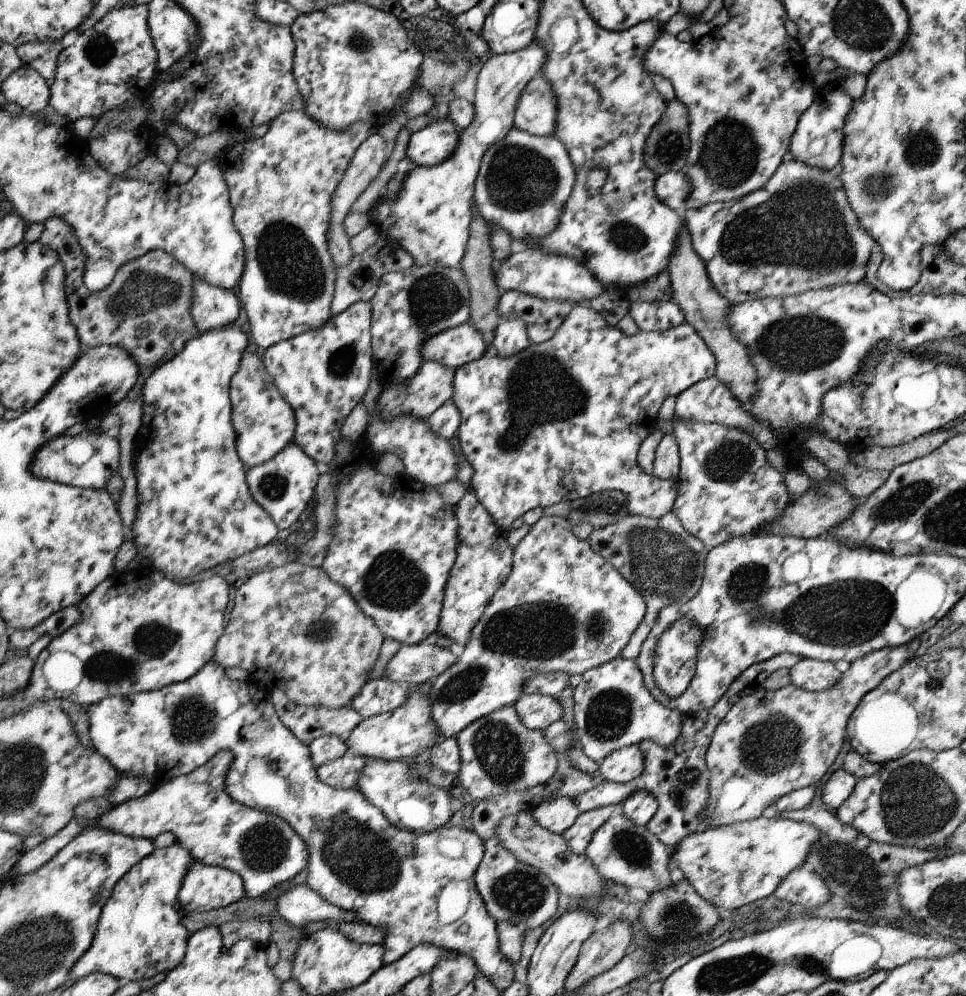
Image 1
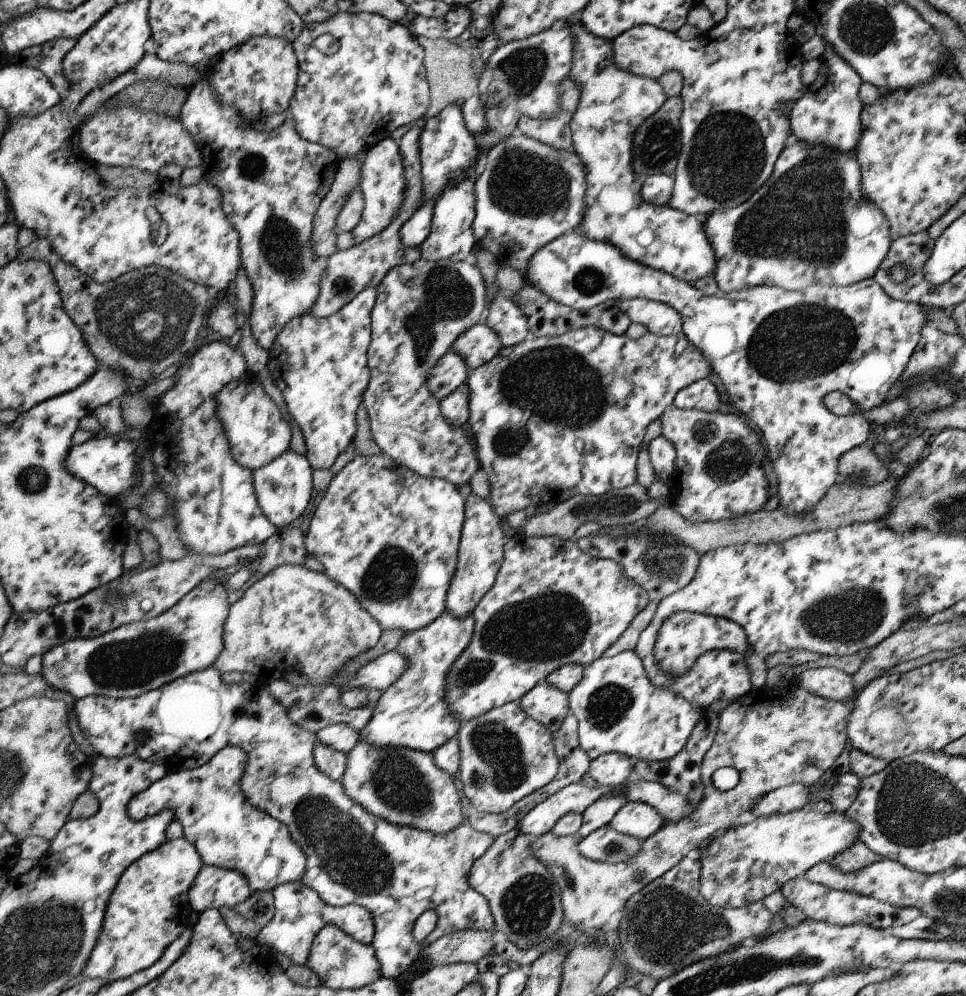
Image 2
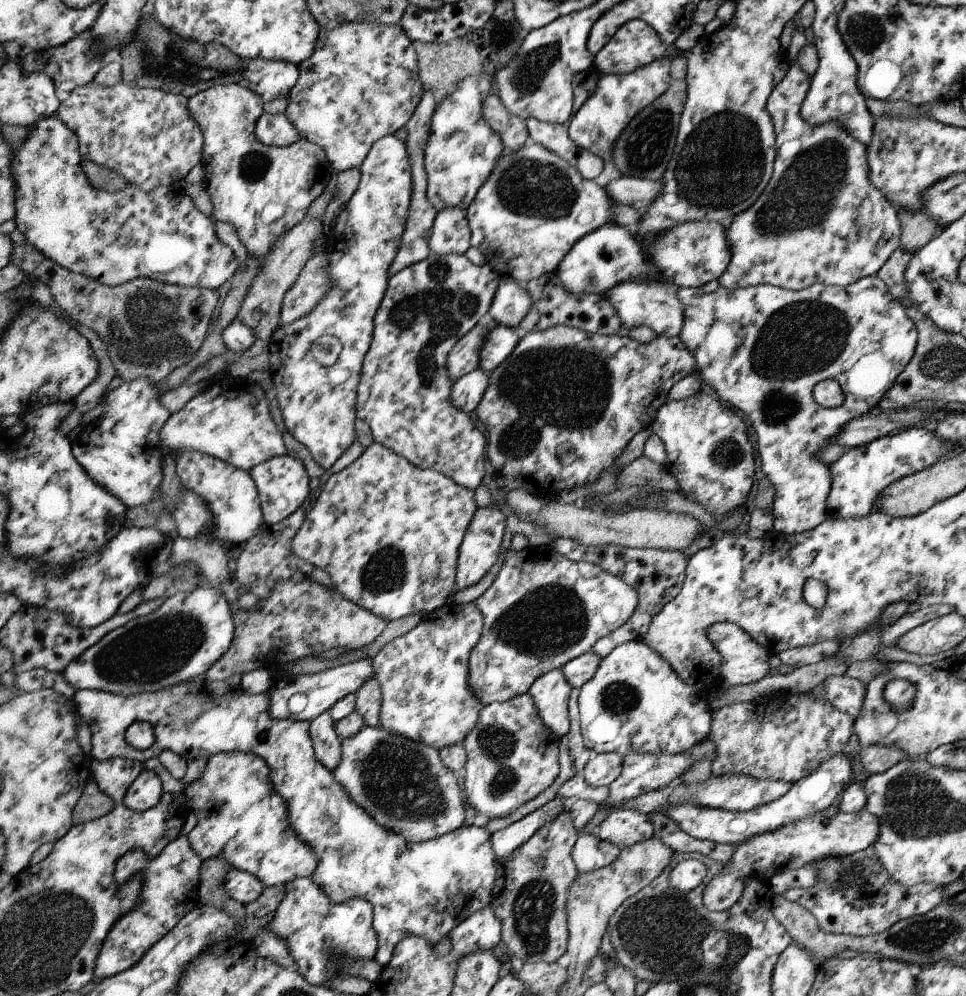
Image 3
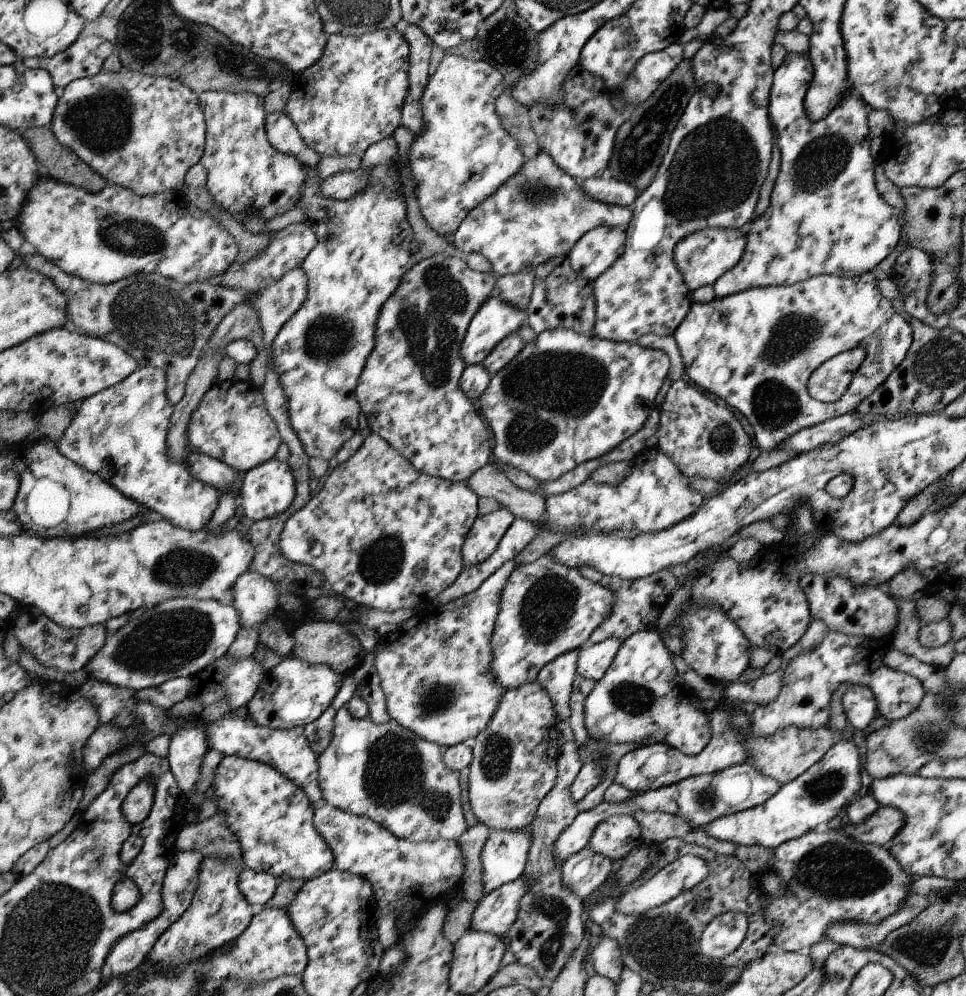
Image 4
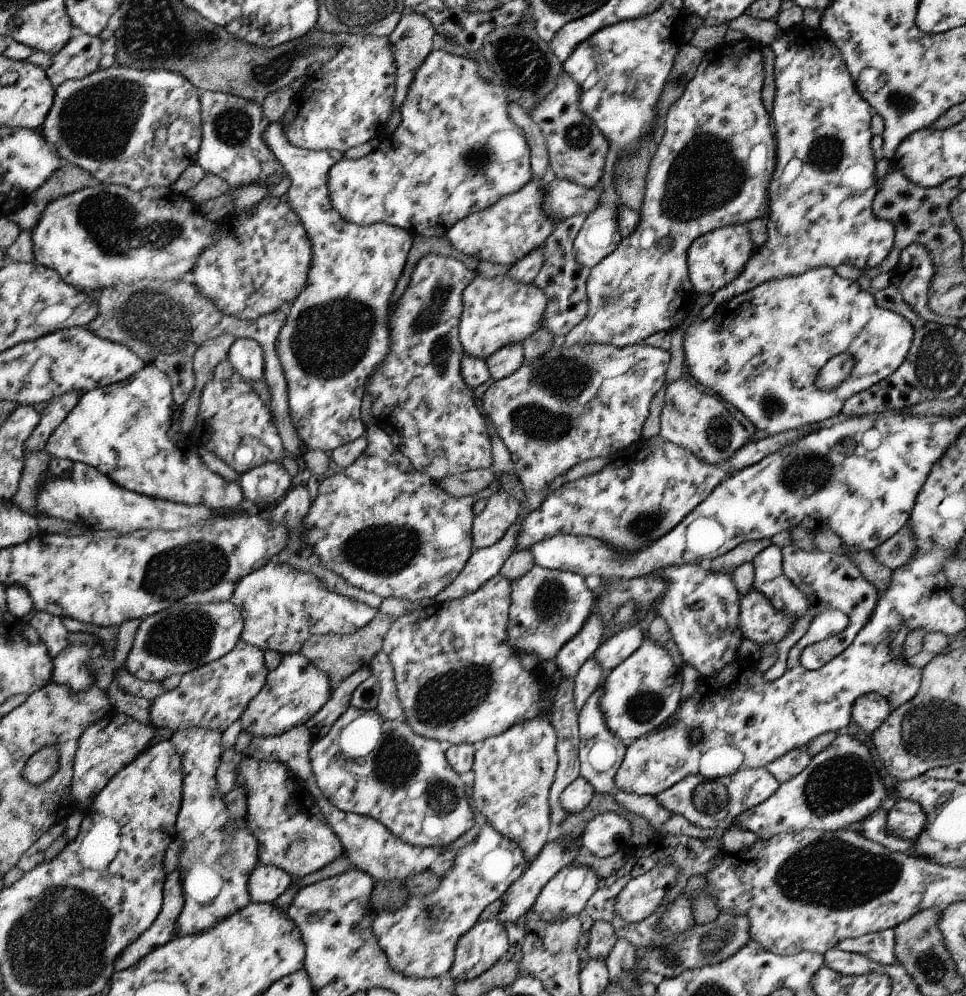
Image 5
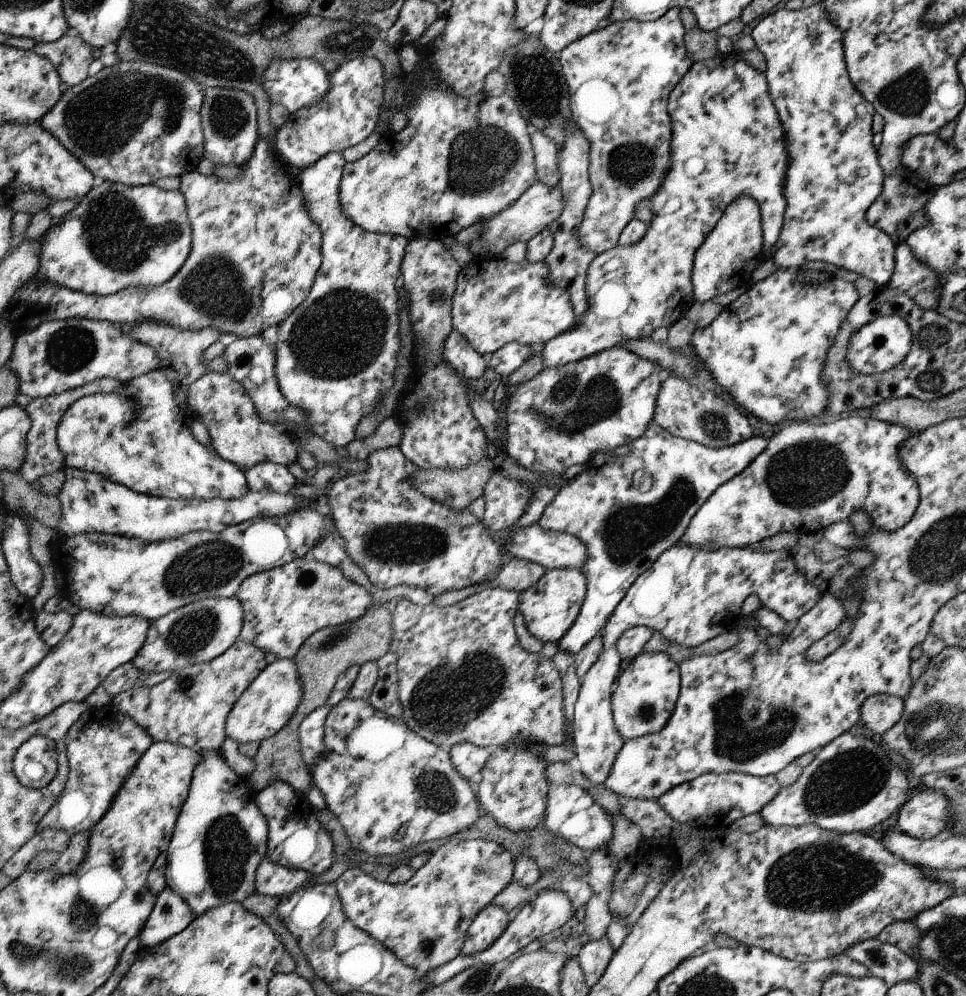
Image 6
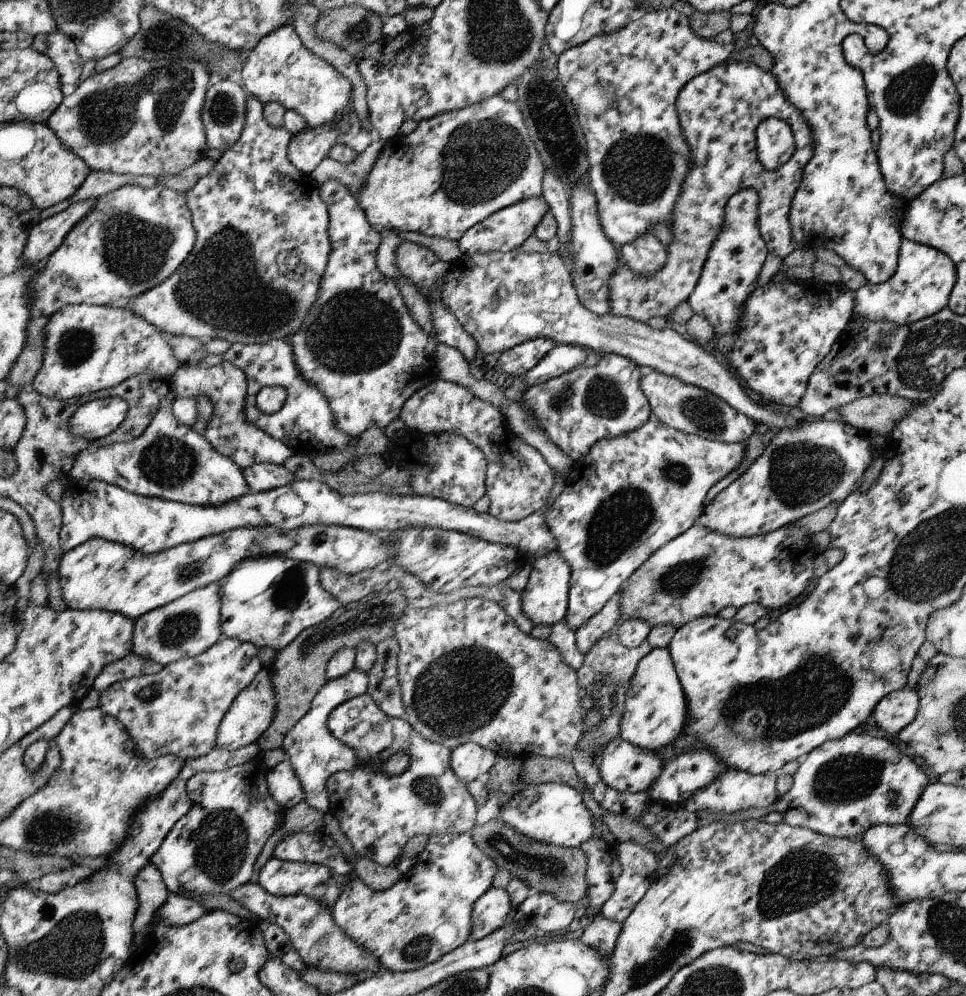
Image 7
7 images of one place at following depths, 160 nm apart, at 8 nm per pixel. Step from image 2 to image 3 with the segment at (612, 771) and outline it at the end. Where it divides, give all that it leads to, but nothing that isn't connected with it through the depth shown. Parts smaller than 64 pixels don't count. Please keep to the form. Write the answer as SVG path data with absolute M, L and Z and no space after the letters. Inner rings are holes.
M598 753L584 767L585 781L593 787L615 782L623 772L623 757L618 753Z

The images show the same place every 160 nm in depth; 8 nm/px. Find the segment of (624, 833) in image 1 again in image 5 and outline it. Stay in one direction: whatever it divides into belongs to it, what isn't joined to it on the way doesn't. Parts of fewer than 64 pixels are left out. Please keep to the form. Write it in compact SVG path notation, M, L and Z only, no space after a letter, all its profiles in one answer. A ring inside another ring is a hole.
M572 863L562 867L544 886L531 909L548 922L560 915L578 915L598 890L599 880L599 874L589 866Z

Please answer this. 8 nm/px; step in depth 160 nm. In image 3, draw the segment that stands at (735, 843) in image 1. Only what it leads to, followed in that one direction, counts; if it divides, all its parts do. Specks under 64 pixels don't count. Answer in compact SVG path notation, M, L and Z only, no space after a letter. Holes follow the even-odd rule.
M838 811L836 814L828 818L822 818L821 813L816 813L806 819L800 819L796 823L784 823L783 827L778 827L774 831L763 832L762 835L756 835L755 838L748 839L747 842L738 843L727 860L723 869L715 874L715 878L707 882L707 888L703 892L703 903L707 905L708 909L712 911L725 911L735 906L736 902L743 894L746 888L748 878L760 877L766 878L766 874L774 875L782 871L806 867L808 865L816 864L818 861L828 859L829 857L845 857L854 854L854 852L862 852L868 846L879 838L880 820L872 813L865 811L855 813L843 813Z

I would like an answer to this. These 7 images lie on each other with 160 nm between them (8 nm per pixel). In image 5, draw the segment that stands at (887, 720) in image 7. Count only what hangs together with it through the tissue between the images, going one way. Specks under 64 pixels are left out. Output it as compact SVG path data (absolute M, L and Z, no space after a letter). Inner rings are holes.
M868 693L854 702L852 720L868 734L874 734L891 716L892 708L886 697L880 693Z

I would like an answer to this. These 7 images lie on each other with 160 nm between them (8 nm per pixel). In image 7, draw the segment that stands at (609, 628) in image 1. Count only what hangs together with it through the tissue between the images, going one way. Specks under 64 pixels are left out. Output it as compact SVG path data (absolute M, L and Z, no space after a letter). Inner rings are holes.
M558 551L543 557L533 556L530 558L530 563L533 564L533 569L526 588L521 592L522 610L533 625L552 627L567 615L570 602L571 565Z

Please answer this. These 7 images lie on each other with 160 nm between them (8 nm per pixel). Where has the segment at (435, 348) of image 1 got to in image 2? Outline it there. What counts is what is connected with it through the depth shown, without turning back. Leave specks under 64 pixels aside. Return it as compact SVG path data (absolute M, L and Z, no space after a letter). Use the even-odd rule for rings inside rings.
M477 323L455 341L451 348L467 360L471 371L491 363L503 351L503 340L490 325Z

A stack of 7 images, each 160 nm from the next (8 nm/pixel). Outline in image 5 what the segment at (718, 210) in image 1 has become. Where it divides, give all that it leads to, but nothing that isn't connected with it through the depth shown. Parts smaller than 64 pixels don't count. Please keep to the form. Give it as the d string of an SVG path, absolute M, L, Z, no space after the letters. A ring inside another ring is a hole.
M802 23L797 27L782 32L782 36L770 44L776 56L774 80L776 84L776 95L773 103L772 118L776 125L776 140L779 142L779 162L776 163L776 170L771 184L771 215L767 220L768 240L765 245L757 248L755 255L752 255L746 268L739 278L731 280L727 286L719 288L709 299L713 299L718 305L730 302L735 296L742 295L758 287L763 282L779 279L780 277L793 277L803 275L805 272L820 267L832 267L833 269L840 264L852 264L856 268L872 268L879 265L892 250L892 242L895 239L895 226L893 222L878 218L873 211L874 197L876 196L876 158L870 148L872 132L870 132L870 112L871 103L858 91L858 87L853 80L851 73L847 69L840 49L835 42L822 29L803 28Z

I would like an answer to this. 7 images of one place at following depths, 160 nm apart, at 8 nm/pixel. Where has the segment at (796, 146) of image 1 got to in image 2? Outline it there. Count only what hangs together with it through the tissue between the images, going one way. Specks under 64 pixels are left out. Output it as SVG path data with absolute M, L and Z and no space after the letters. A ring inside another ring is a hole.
M823 40L824 52L821 60L818 77L810 86L806 87L804 96L800 98L790 112L791 133L797 140L804 140L808 144L826 144L828 148L838 148L840 152L849 152L859 146L863 138L863 102L859 96L859 90L863 86L862 78L858 70L852 68L850 64L830 44L828 40Z

